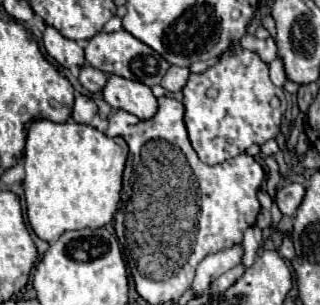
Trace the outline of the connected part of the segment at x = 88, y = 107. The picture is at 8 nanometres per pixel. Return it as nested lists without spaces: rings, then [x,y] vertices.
[[[80,95],[80,97],[76,97],[74,107],[72,107],[72,119],[76,123],[90,123],[92,117],[96,115],[96,111],[98,111],[96,103],[90,97]]]

